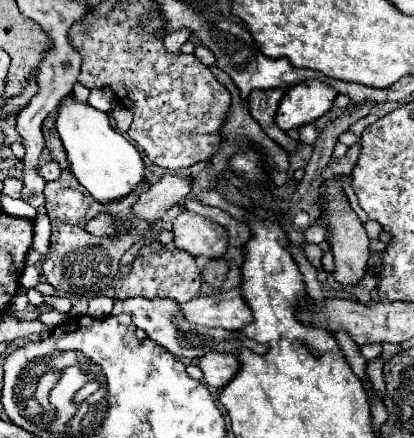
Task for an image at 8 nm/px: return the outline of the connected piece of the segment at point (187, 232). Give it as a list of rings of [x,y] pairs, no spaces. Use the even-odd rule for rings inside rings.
[[[184,210],[172,224],[174,242],[192,256],[206,256],[210,260],[222,258],[228,248],[228,230],[196,212]]]

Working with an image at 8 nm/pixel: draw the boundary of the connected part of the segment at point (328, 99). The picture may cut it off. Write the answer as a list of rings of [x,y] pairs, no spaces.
[[[306,80],[288,88],[276,110],[276,124],[282,130],[300,128],[302,124],[314,122],[324,116],[336,98],[336,90],[322,80]]]

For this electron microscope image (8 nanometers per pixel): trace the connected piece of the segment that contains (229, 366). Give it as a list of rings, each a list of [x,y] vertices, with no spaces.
[[[204,356],[200,360],[200,370],[204,372],[204,382],[214,388],[224,388],[236,376],[240,362],[236,356]]]

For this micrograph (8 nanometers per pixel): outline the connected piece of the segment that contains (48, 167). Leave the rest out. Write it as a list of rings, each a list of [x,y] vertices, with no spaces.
[[[50,160],[50,162],[46,162],[44,166],[40,166],[40,176],[44,178],[44,180],[56,180],[56,178],[60,178],[60,174],[62,174],[62,166],[56,162],[56,160]]]

